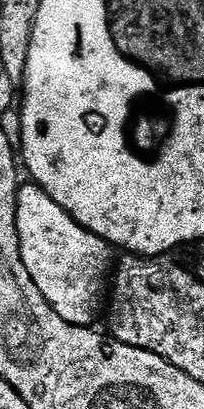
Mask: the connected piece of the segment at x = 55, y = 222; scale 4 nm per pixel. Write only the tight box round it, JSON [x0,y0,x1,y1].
[16,181,112,327]

